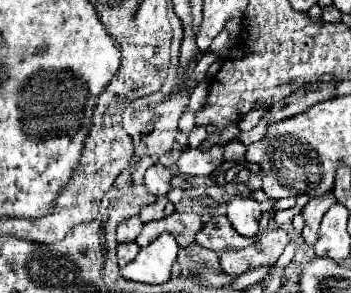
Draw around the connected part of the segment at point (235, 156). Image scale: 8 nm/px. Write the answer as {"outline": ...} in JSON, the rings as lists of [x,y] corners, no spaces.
{"outline":[[[238,138],[230,140],[226,146],[224,146],[224,162],[236,162],[236,164],[242,164],[244,162],[244,154],[246,154],[246,144]]]}

